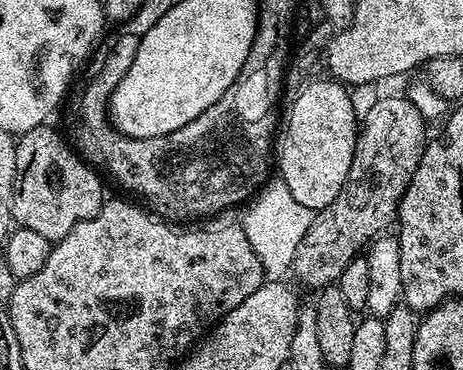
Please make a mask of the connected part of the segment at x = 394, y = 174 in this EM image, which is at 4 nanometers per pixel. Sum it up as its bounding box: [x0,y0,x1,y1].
[292,95,428,290]

